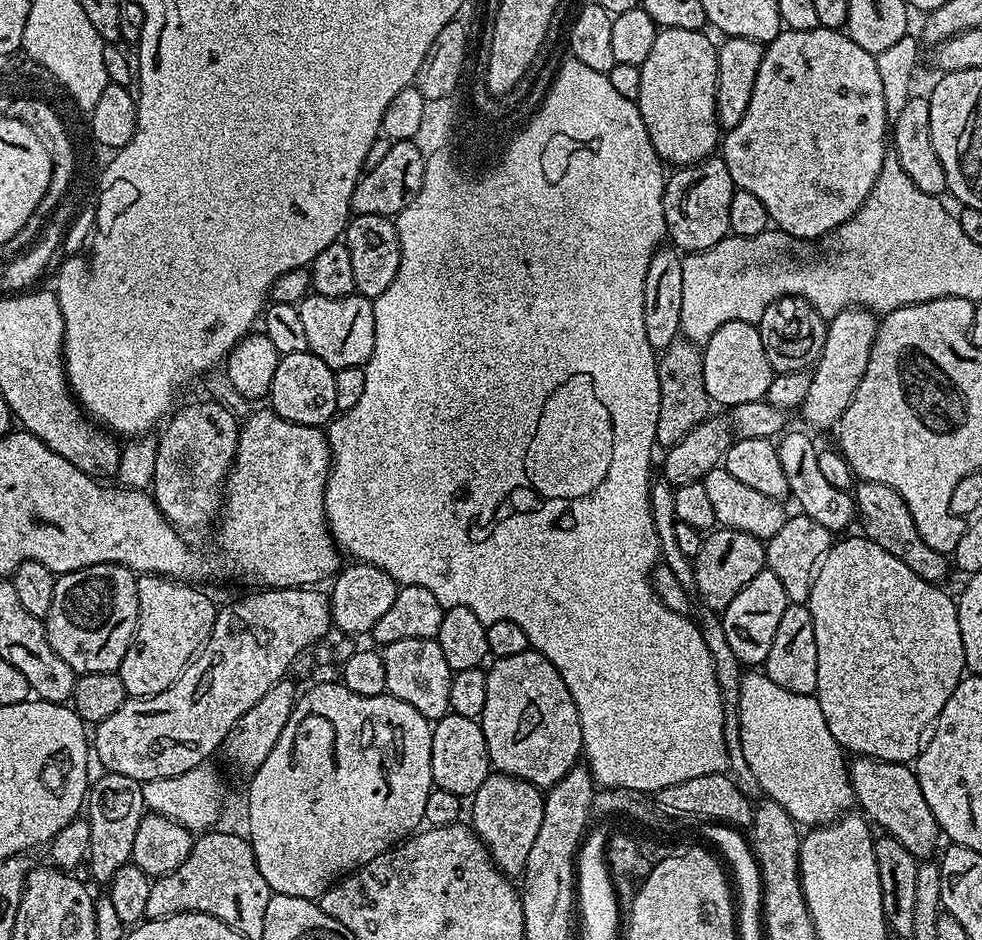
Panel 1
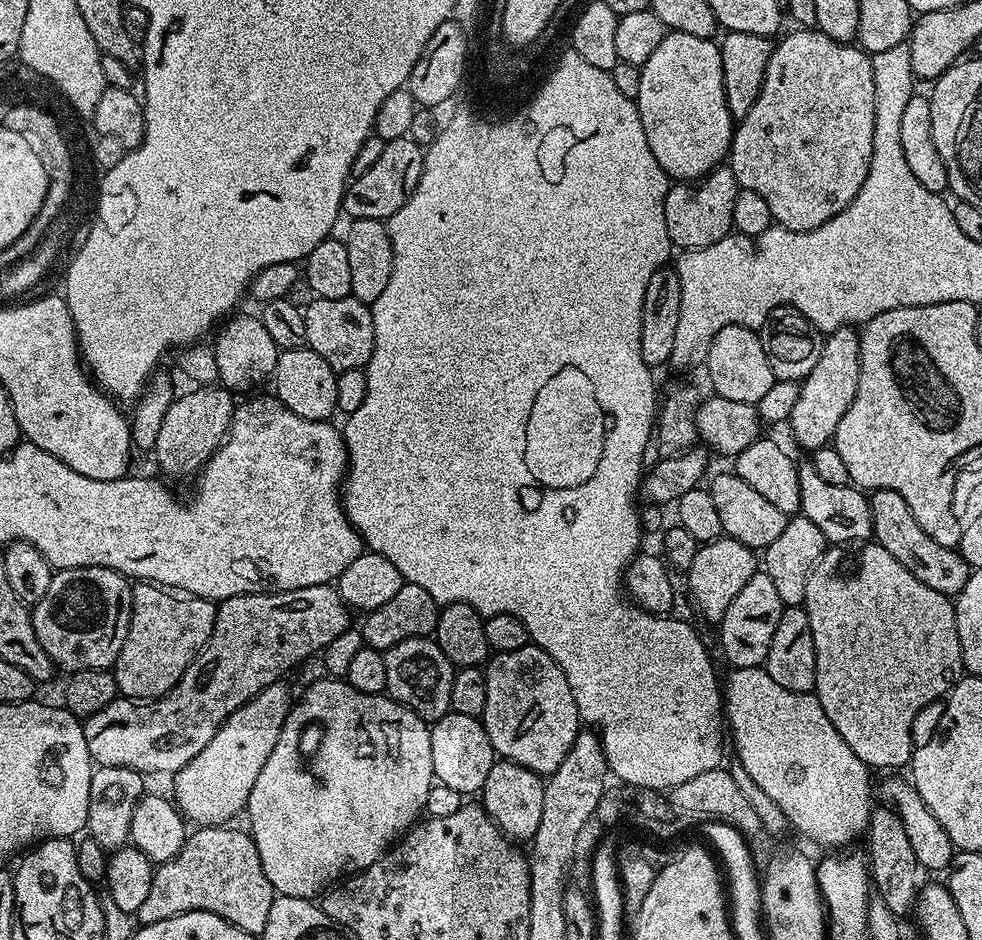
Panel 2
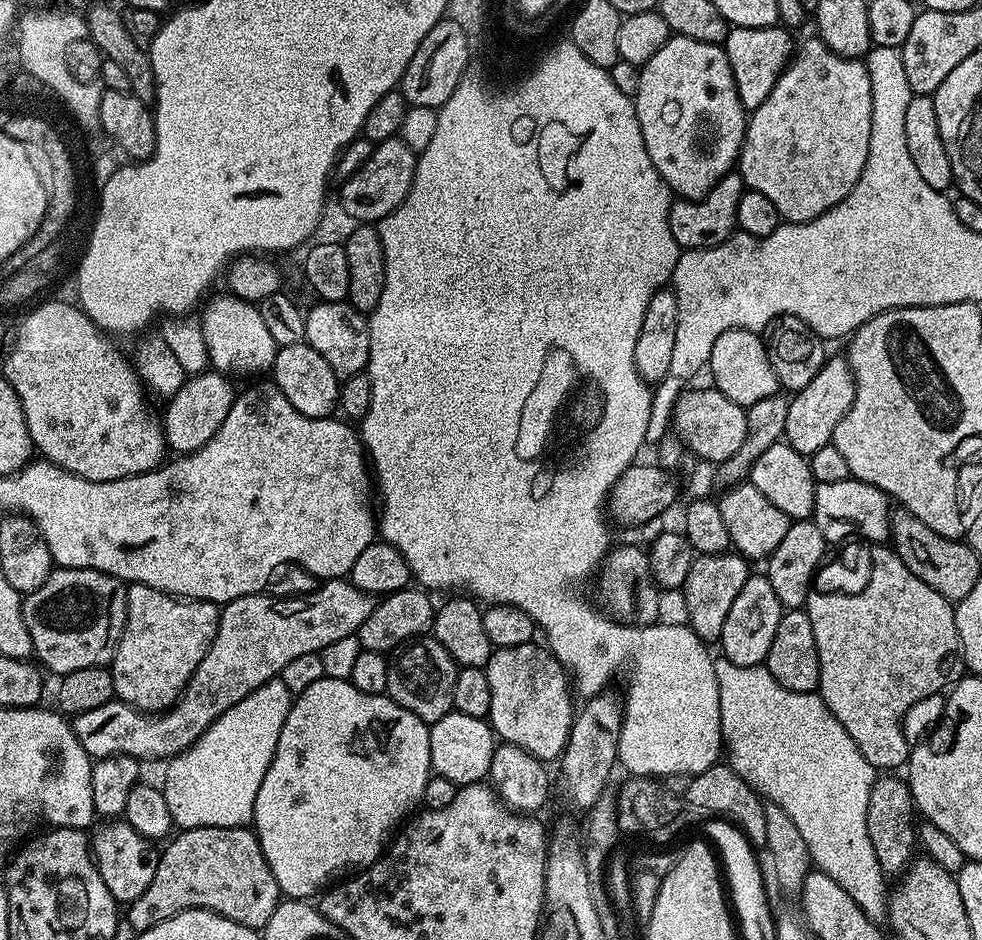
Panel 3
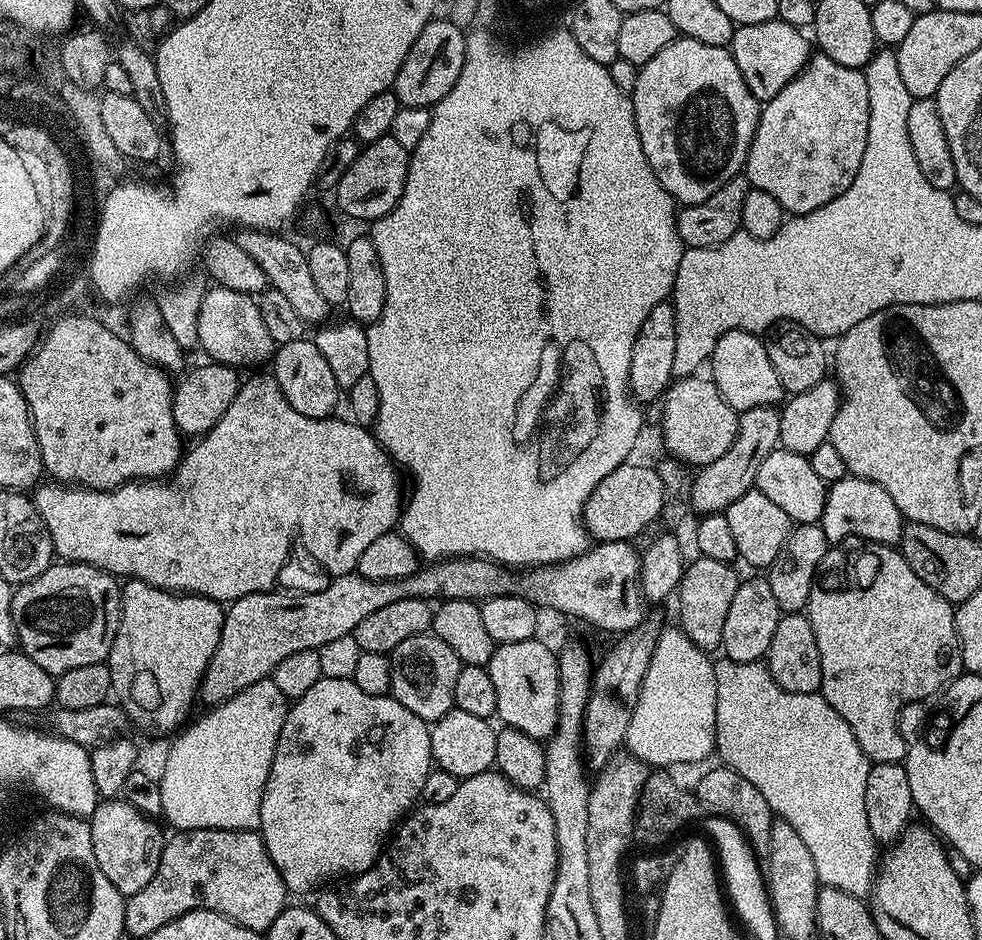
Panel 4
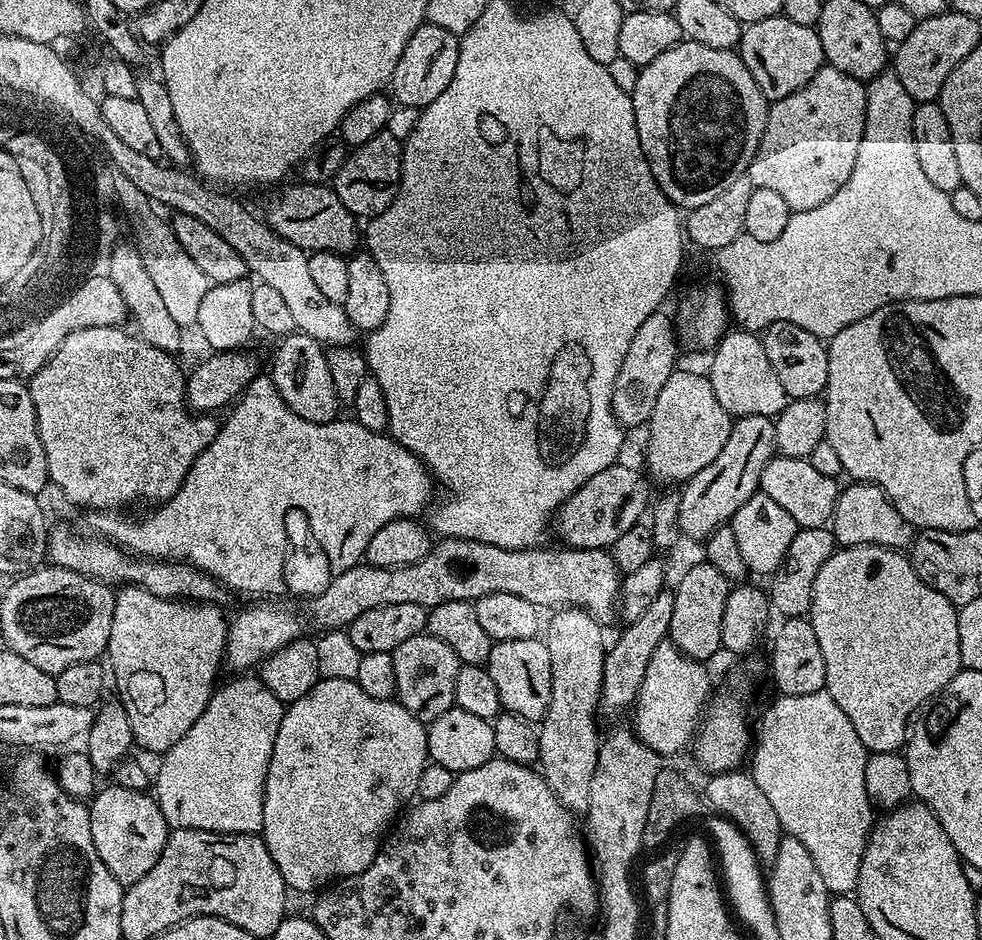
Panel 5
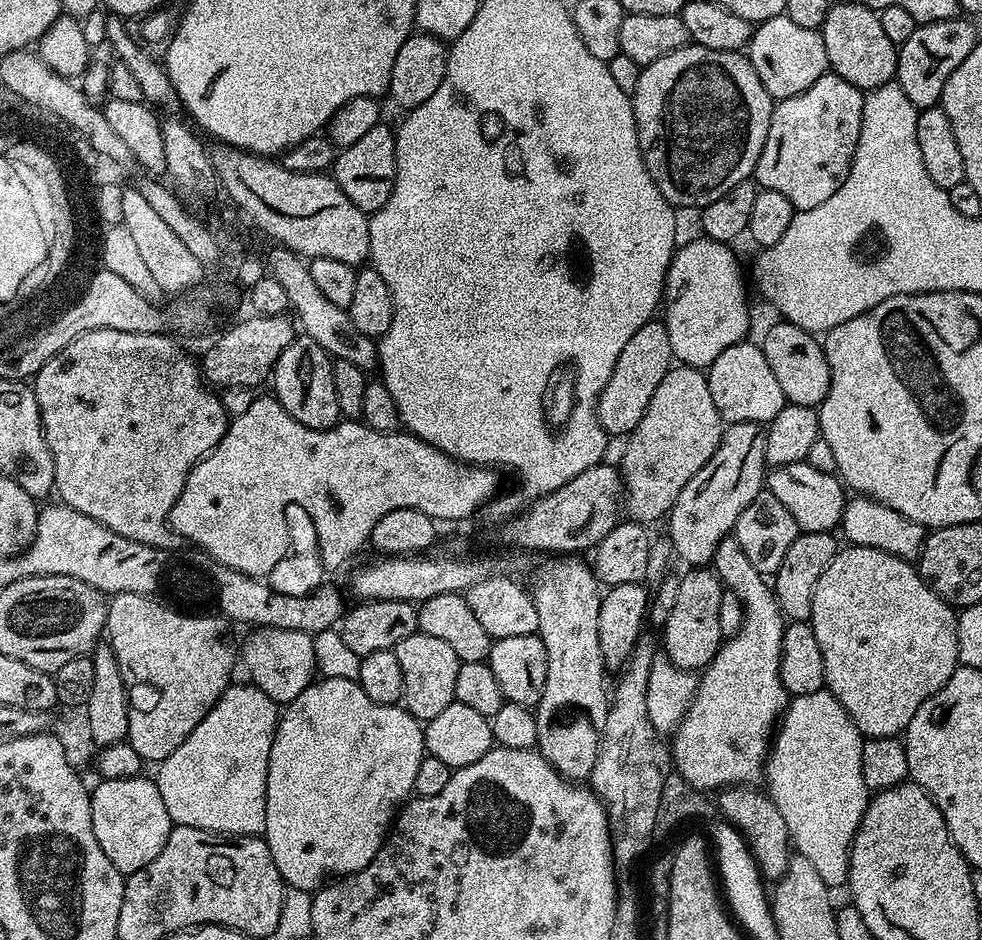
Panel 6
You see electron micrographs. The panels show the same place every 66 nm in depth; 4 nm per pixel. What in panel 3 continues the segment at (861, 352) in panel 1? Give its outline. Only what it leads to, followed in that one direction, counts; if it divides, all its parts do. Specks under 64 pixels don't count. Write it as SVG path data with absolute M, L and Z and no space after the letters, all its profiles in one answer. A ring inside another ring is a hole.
M829 355L822 370L814 374L814 379L789 399L784 440L791 448L798 450L798 454L806 457L812 456L814 450L822 450L822 446L831 444L834 430L838 430L838 422L842 422L842 418L850 410L855 393L854 374L847 359L843 355Z

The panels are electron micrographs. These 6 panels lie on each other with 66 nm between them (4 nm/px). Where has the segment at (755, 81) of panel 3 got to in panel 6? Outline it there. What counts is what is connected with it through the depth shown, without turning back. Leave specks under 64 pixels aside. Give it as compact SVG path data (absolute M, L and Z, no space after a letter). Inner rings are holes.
M783 14L759 21L753 27L746 55L754 66L754 74L762 78L762 86L766 86L776 102L794 98L802 94L802 90L810 90L810 86L814 86L814 82L829 71L826 42L822 34L818 30L806 30L806 26L797 26Z

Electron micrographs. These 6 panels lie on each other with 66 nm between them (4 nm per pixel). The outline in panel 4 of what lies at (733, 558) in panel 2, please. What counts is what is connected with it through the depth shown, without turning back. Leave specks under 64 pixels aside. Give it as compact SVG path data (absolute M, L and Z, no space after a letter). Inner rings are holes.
M697 555L696 561L689 563L684 569L684 577L680 579L678 597L680 596L680 621L678 627L686 634L686 638L702 651L712 654L722 645L722 630L726 627L726 613L730 610L730 601L738 591L742 576L732 569L733 565L727 560L715 560Z

